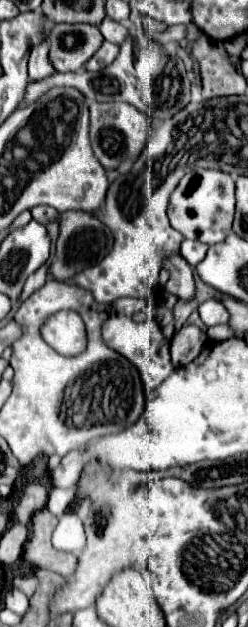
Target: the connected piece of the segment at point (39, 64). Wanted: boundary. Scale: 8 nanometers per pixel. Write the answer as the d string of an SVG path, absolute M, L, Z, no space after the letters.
M42 40L42 44L36 44L34 48L30 48L28 76L30 76L30 80L42 80L50 74L54 74L54 68L48 60L48 42Z

